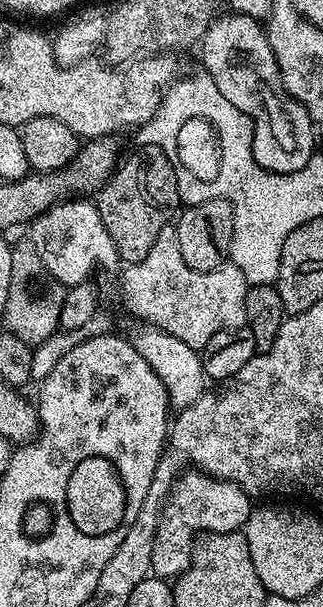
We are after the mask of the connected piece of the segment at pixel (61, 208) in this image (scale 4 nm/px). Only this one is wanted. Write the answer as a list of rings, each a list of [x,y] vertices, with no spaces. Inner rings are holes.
[[[70,198],[59,201],[33,219],[29,226],[29,243],[38,254],[39,263],[63,287],[74,287],[85,283],[94,268],[110,270],[119,265],[118,251],[111,235],[100,219],[97,205],[84,198]]]

